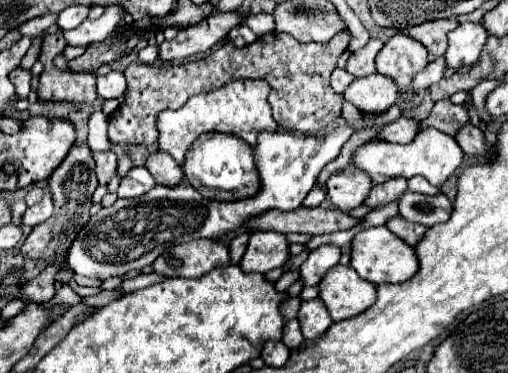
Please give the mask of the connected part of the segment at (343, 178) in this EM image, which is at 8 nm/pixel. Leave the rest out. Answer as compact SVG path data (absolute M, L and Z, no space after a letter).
M352 164L332 174L324 186L328 202L342 212L350 212L362 206L370 188L372 188L372 180L368 178L368 174L364 174L358 168L354 170Z

